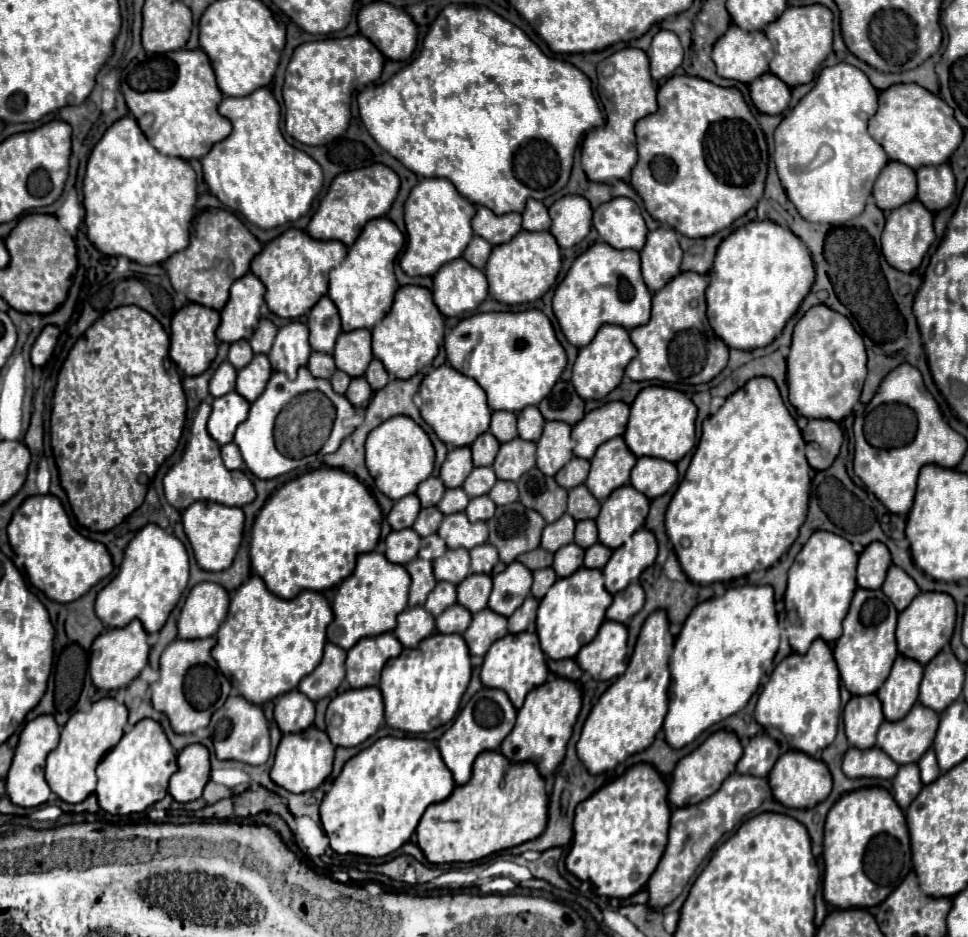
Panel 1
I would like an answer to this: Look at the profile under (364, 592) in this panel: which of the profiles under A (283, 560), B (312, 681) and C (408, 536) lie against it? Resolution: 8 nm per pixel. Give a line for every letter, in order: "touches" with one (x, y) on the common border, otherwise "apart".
A: touches (355, 566)
B: touches (337, 645)
C: touches (391, 561)

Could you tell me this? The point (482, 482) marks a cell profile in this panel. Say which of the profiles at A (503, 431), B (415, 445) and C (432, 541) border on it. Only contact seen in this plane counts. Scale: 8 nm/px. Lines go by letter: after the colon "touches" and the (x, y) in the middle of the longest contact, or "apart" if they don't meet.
A: apart
B: apart
C: apart

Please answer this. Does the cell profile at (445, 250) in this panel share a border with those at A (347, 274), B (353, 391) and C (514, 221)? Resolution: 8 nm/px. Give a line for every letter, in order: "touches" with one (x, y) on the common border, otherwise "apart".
A: touches (404, 247)
B: apart
C: touches (472, 219)

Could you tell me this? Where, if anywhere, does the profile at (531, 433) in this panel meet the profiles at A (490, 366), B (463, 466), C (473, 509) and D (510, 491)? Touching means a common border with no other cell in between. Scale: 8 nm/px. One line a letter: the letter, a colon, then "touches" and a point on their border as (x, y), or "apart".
A: touches (526, 407)
B: apart
C: apart
D: apart

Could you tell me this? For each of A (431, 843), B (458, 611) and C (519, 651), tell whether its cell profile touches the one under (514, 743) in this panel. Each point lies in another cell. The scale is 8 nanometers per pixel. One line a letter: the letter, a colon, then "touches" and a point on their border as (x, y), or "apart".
A: touches (521, 762)
B: apart
C: touches (533, 689)

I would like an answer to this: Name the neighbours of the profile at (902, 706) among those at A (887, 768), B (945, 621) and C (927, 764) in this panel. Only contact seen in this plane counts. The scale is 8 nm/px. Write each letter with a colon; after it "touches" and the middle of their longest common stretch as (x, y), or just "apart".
A: apart
B: touches (912, 659)
C: apart

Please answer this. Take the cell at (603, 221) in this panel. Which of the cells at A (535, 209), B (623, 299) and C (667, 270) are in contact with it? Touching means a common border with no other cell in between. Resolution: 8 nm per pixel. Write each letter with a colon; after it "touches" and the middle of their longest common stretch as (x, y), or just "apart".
A: apart
B: touches (618, 249)
C: touches (644, 242)

